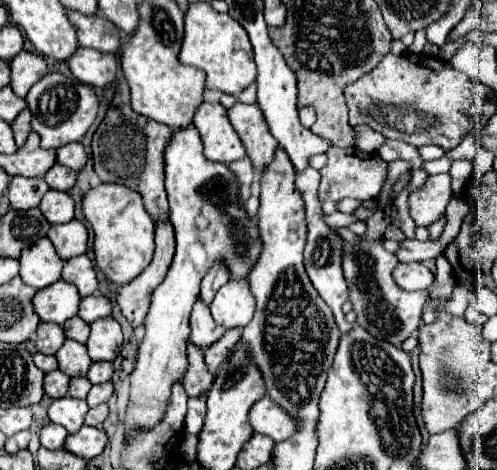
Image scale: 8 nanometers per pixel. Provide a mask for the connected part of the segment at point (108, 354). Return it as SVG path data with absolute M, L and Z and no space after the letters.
M104 317L94 321L86 343L88 355L92 361L114 361L118 355L118 347L122 343L122 329L116 319Z

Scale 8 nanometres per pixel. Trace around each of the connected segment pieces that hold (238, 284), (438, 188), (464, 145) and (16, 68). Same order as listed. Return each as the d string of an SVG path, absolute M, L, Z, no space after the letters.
M240 279L240 281L228 281L224 287L220 287L210 305L210 313L218 325L234 329L250 323L254 307L256 299L252 299L248 279Z
M430 175L424 187L418 187L408 197L408 209L418 211L412 215L416 225L429 227L445 214L446 205L452 199L450 175Z
M470 133L458 147L454 147L452 151L446 151L446 155L448 155L452 161L458 161L458 159L474 161L478 149L480 149L480 147L476 147L476 139L472 139L472 133Z
M20 51L14 57L14 61L10 63L10 67L12 67L10 87L20 97L26 97L30 87L48 73L48 67L46 67L46 61L42 59L42 55L28 53L28 51Z

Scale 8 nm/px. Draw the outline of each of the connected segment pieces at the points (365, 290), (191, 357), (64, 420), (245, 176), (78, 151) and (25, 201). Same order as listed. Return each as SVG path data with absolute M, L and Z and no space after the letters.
M382 241L368 243L344 243L344 257L342 257L342 267L344 267L344 277L350 287L350 301L356 311L356 323L364 327L370 335L376 339L384 339L396 347L404 343L418 327L422 321L422 311L428 307L430 299L450 299L454 291L454 277L452 277L452 267L443 255L436 258L436 283L428 291L404 291L396 285L392 279L392 269L396 267L398 259L394 253L388 253L382 247Z
M188 343L188 371L182 379L182 385L188 397L200 397L212 389L214 377L208 373L204 365L204 351Z
M62 397L62 399L52 401L48 409L48 417L50 421L62 425L68 433L76 433L84 425L86 411L88 411L86 401L74 399L74 397Z
M244 157L244 159L240 159L240 161L230 163L228 167L232 167L232 171L236 173L240 185L242 185L240 197L242 197L242 201L246 201L246 199L250 197L250 183L252 183L252 179L254 179L254 167L252 167L252 161L250 161L248 157Z
M68 143L64 147L58 149L58 157L56 161L64 167L70 167L74 171L80 171L84 165L86 165L86 151L84 151L84 145L82 143Z
M12 177L8 187L8 199L12 209L26 211L38 207L42 195L48 191L44 179L28 179L28 177Z

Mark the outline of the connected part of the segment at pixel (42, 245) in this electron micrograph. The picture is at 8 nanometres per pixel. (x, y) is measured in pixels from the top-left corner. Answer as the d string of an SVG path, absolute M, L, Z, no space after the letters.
M48 237L38 239L20 255L20 277L26 285L44 289L60 279L64 261L56 255Z

